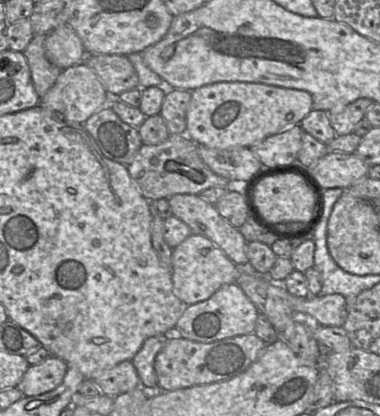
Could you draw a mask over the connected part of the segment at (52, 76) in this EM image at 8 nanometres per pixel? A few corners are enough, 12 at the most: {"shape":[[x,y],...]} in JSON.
{"shape":[[34,35],[26,49],[40,98],[63,71],[45,53],[47,35]]}

